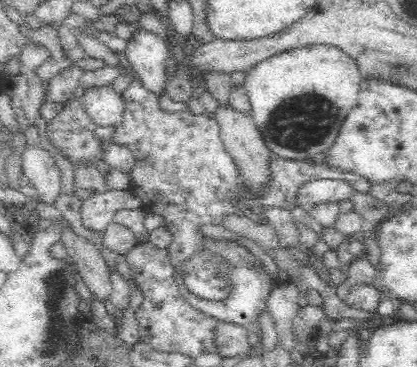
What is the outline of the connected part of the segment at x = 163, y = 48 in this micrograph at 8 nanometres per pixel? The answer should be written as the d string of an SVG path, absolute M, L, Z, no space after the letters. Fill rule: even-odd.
M137 25L122 51L126 64L137 71L143 85L161 94L165 93L166 64L170 61L170 54L167 41Z

